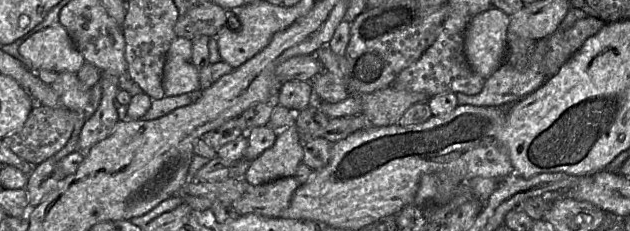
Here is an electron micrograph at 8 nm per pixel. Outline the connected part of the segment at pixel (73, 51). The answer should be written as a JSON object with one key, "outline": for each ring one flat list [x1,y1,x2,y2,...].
{"outline":[[61,24,38,31,19,46,19,54,30,62,31,72,46,69,56,73,77,73,85,59]]}

